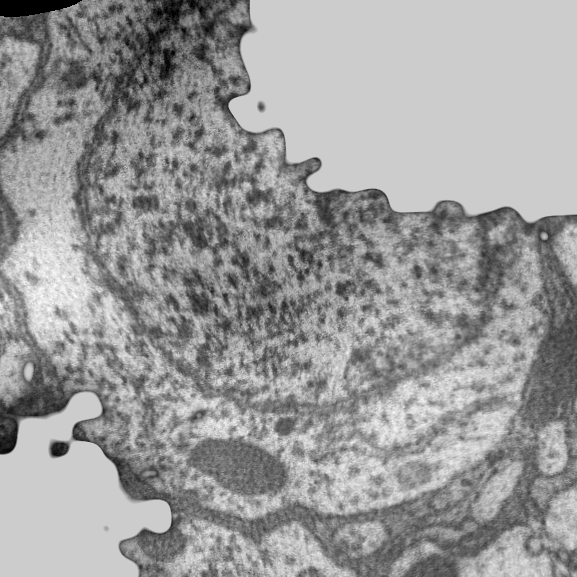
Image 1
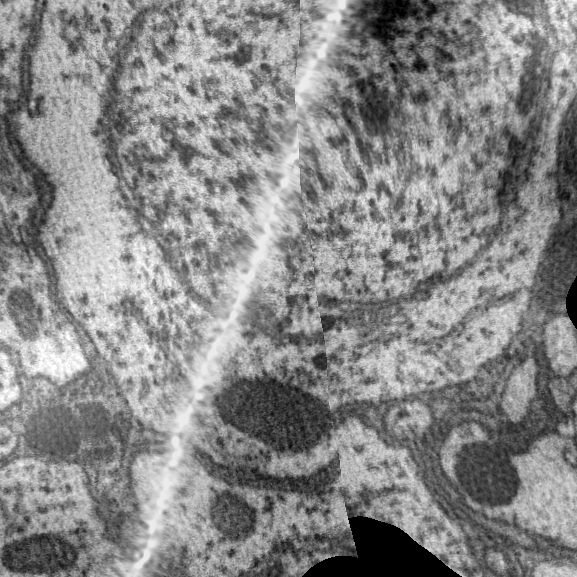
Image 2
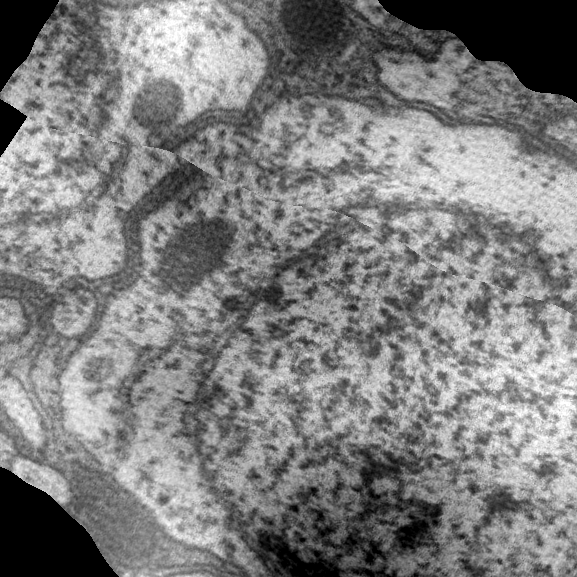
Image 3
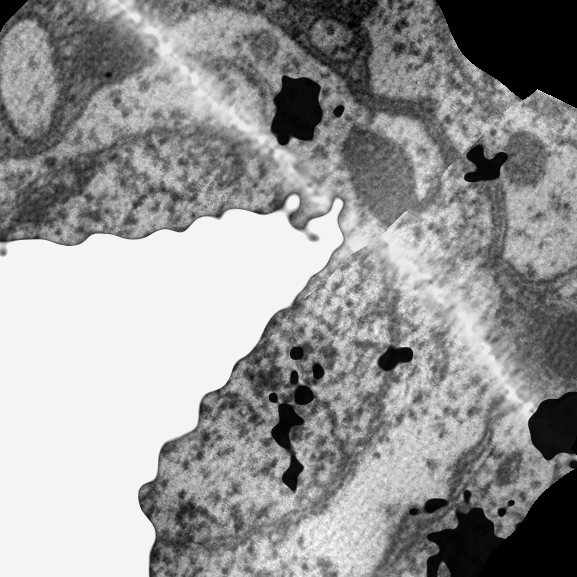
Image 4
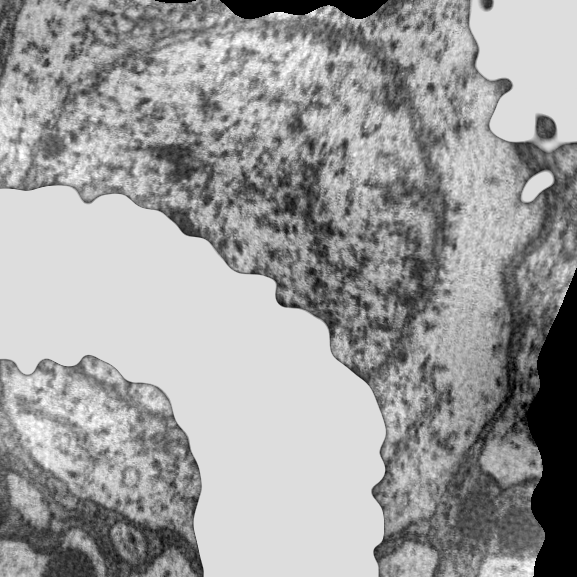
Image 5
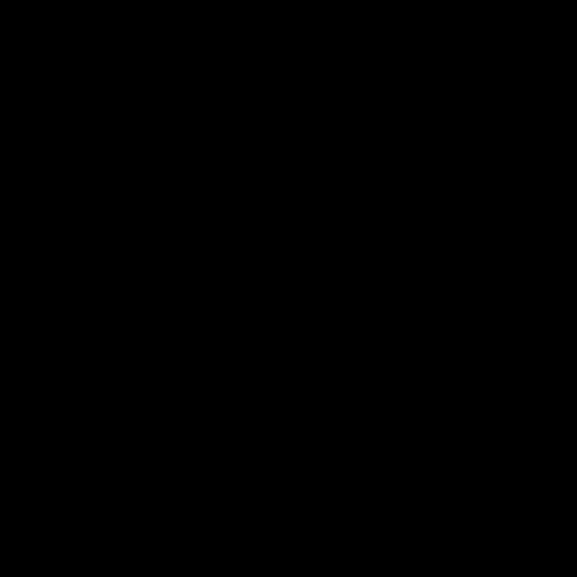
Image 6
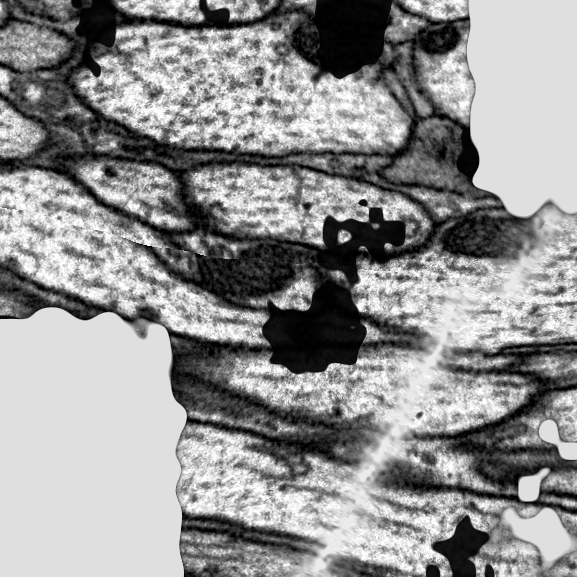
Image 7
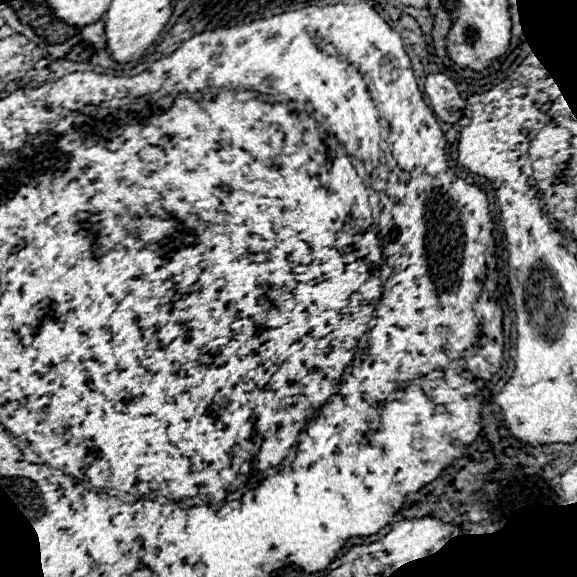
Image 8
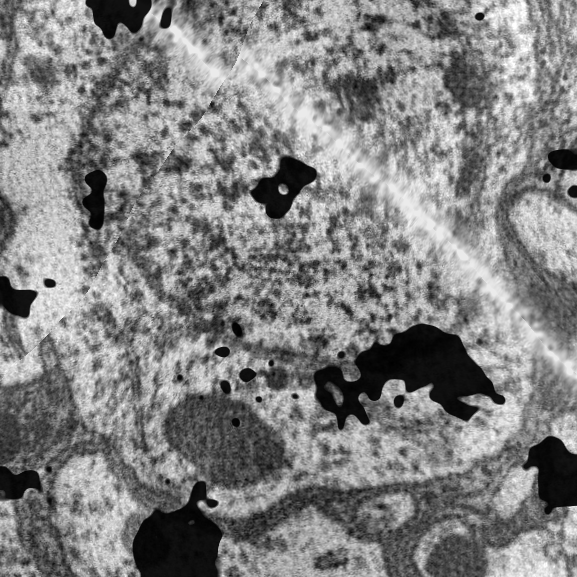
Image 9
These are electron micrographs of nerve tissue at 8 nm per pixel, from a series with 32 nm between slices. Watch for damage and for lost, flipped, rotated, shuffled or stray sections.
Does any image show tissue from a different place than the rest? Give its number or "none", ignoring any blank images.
7

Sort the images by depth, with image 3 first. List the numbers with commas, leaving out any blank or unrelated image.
3, 8, 4, 1, 9, 2, 5

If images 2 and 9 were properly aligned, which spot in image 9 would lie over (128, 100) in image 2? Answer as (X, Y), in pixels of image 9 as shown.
(106, 138)

